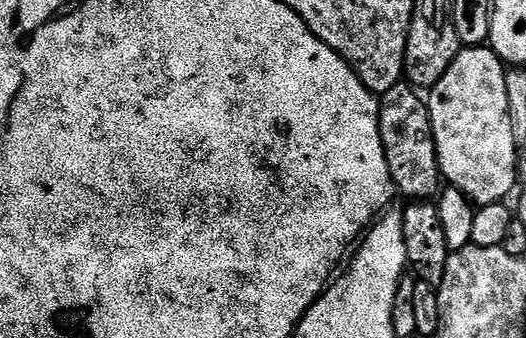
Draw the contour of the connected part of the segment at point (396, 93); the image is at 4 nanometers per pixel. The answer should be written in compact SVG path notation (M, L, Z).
M401 80L380 98L380 135L392 184L404 200L432 200L442 189L442 177L428 103L415 86Z

